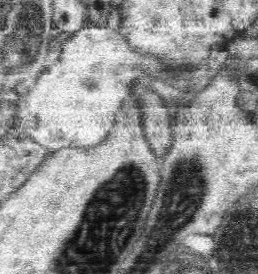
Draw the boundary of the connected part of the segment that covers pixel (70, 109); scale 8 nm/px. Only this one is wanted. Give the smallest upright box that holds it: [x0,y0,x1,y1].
[17,22,192,150]

